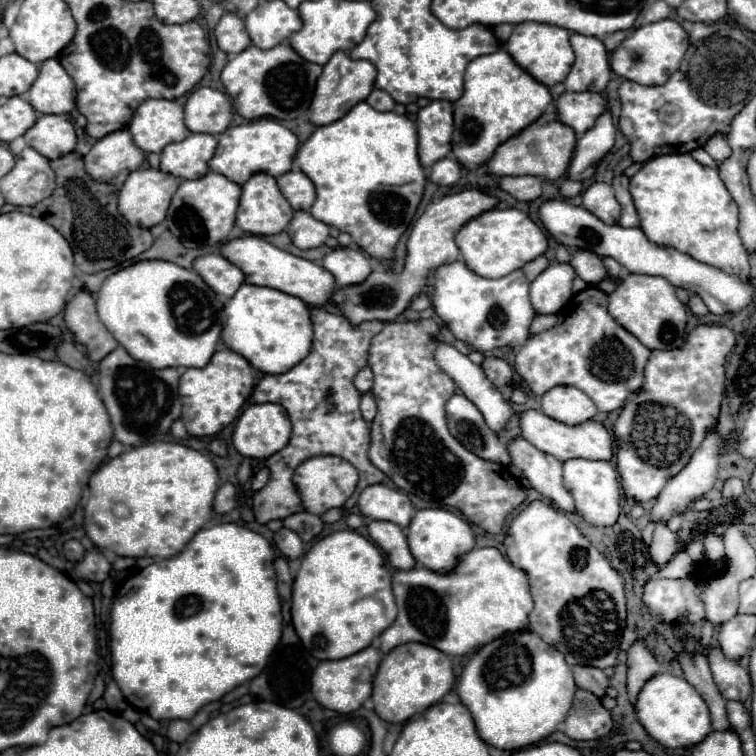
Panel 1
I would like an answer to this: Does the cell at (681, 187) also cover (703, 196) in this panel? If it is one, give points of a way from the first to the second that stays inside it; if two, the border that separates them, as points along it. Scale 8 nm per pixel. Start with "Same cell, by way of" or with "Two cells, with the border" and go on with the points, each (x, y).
Same cell, by way of (692, 190)

